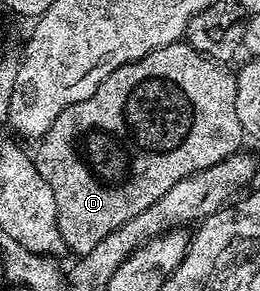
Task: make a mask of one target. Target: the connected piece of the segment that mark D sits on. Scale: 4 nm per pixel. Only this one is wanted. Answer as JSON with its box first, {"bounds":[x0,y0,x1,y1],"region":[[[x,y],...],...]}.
{"bounds":[32,41,244,257],"region":[[[185,41],[164,45],[160,49],[116,69],[116,73],[107,77],[100,85],[100,89],[96,89],[96,93],[92,93],[92,97],[84,97],[84,101],[76,101],[72,105],[68,105],[60,113],[60,117],[56,117],[56,121],[52,121],[52,129],[48,129],[48,133],[43,139],[37,140],[38,152],[35,150],[32,158],[40,169],[40,177],[44,177],[44,181],[48,181],[48,185],[56,197],[58,228],[64,237],[67,248],[71,252],[75,251],[73,253],[75,256],[81,257],[92,253],[92,249],[96,249],[96,245],[100,245],[100,241],[104,241],[104,237],[108,237],[108,233],[120,229],[120,225],[124,225],[132,217],[144,213],[144,209],[148,209],[148,205],[160,201],[160,197],[164,197],[164,193],[168,193],[168,189],[172,189],[172,185],[176,185],[176,181],[197,171],[208,169],[208,165],[216,165],[216,161],[224,161],[224,157],[235,154],[241,148],[238,146],[241,145],[242,139],[244,140],[244,132],[240,125],[240,117],[236,117],[236,75],[233,70],[229,71],[228,68],[230,67],[202,55]]]}

